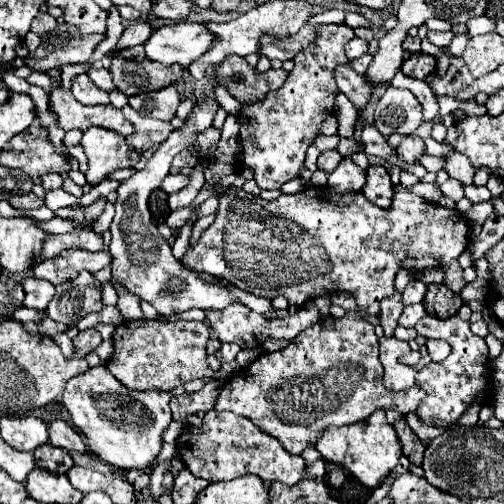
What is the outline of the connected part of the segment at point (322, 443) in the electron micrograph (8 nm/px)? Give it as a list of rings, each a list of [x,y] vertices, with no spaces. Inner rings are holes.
[[[375,410],[369,418],[355,424],[345,425],[343,428],[329,426],[323,432],[323,436],[317,440],[315,448],[321,452],[325,460],[349,470],[367,488],[377,488],[381,484],[381,478],[387,472],[391,472],[397,466],[399,458],[403,456],[401,442],[397,438],[395,428],[387,422],[385,410]]]

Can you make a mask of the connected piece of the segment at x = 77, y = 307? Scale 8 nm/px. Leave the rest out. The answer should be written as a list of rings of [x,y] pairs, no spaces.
[[[81,272],[75,280],[61,284],[47,306],[47,316],[61,324],[77,324],[91,312],[101,312],[101,282],[91,272]]]

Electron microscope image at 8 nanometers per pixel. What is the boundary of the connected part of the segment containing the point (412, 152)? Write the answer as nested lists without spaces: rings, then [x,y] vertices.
[[[415,136],[403,138],[403,142],[397,146],[399,160],[403,160],[407,164],[419,164],[419,158],[423,154],[425,154],[425,144],[421,138],[415,138]]]

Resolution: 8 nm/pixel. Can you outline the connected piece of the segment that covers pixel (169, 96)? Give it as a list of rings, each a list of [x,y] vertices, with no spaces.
[[[171,84],[167,88],[149,92],[149,94],[137,94],[129,96],[129,106],[139,112],[141,116],[157,118],[157,120],[173,120],[175,110],[179,106],[179,90],[177,84]]]

